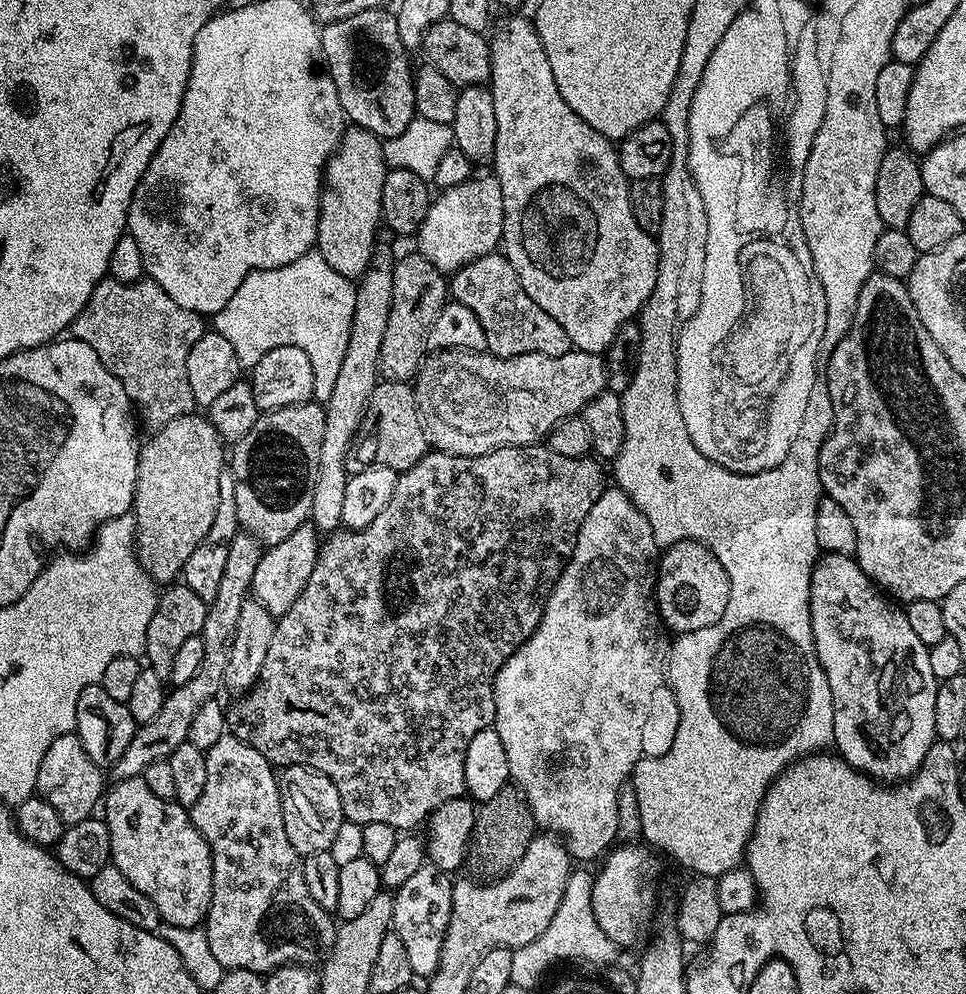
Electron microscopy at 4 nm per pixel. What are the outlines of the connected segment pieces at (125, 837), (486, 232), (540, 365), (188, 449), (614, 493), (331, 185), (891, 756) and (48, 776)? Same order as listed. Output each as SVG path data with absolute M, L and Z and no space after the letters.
M140 776L115 781L103 797L102 812L103 808L102 819L110 830L111 863L116 864L118 870L130 878L130 883L142 890L150 902L154 902L154 906L158 906L163 923L187 928L201 927L207 921L214 890L212 847L194 826L189 809L176 800L158 798L158 794L154 794Z
M488 174L488 176L482 176L480 178L479 176L474 176L466 182L462 182L462 186L450 186L449 188L445 188L439 193L439 195L440 197L438 197L437 200L435 197L435 199L429 203L428 209L426 210L426 218L422 218L422 226L418 229L418 231L416 231L414 243L417 244L415 247L418 249L418 252L426 258L426 261L432 263L433 266L435 266L440 272L443 274L454 274L462 266L466 266L470 261L477 260L477 258L482 256L491 255L499 247L504 233L504 207L502 206L502 188L496 176L494 174Z
M445 348L433 351L425 355L419 371L414 377L416 390L416 405L420 411L420 421L424 423L424 429L428 435L428 443L435 451L448 452L452 456L481 456L494 450L520 450L525 445L538 445L551 432L557 428L568 416L579 416L584 408L598 394L602 394L608 387L608 365L605 357L598 352L577 352L569 350L566 354L551 356L550 354L518 354L517 356L494 356L485 350L482 352L471 352L465 348Z
M204 414L174 418L151 435L140 446L130 512L136 517L138 562L157 585L167 586L183 573L186 558L214 523L218 482L226 471L226 444Z
M615 486L609 487L598 498L598 502L590 506L590 514L586 514L586 522L582 522L572 556L548 596L544 613L534 634L525 644L520 645L520 649L498 670L496 680L492 684L496 707L494 727L498 738L502 738L502 747L506 749L509 777L528 801L537 829L562 838L568 855L576 862L596 859L599 861L617 843L620 791L645 753L644 727L648 724L648 711L652 708L652 699L655 698L660 683L663 685L666 680L670 636L656 606L657 575L658 546L654 542L654 530L650 530L650 522L646 522L644 515L636 509L634 502L628 500L625 492Z
M345 127L338 146L324 167L314 245L315 251L326 258L338 274L359 278L378 251L376 231L382 228L382 186L388 170L384 141L365 128Z
M829 552L817 559L816 567L812 569L810 582L810 626L814 634L816 657L830 682L830 694L834 702L834 734L832 735L834 748L850 767L855 768L857 772L863 772L866 776L871 776L877 782L907 781L908 777L919 770L930 746L938 740L934 730L934 698L938 681L934 678L934 670L930 670L930 654L926 645L914 635L914 630L910 630L907 611L903 607L895 608L895 606L900 607L872 583L870 577L860 569L860 565L852 556Z
M74 734L59 736L50 742L50 750L46 750L46 755L42 757L42 766L38 766L38 782L36 792L43 800L50 802L54 810L58 810L58 818L67 826L77 824L89 819L92 812L97 811L102 797L106 792L106 783L101 765L95 764L86 754L86 746Z

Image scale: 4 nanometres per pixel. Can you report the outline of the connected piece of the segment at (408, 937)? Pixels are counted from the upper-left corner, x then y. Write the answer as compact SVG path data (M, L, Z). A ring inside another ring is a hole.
M425 862L406 882L395 889L392 896L394 914L391 931L396 932L406 946L406 955L413 977L432 976L440 965L440 951L446 926L450 926L453 883L453 877L449 873L434 867L430 862Z

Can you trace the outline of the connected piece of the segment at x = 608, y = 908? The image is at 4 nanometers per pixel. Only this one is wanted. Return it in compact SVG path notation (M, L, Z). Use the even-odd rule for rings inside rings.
M624 842L613 847L603 857L600 873L597 871L592 881L594 918L598 918L598 926L606 930L617 946L638 943L640 935L649 931L648 922L656 908L655 886L660 876L660 864L647 847L639 848L638 845L636 842Z

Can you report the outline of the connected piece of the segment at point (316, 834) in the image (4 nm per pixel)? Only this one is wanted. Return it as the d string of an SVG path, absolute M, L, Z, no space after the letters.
M289 764L279 773L280 801L284 811L286 838L290 846L301 858L331 849L334 838L338 835L338 826L344 821L342 798L338 786L326 778L326 774L314 771L301 764Z

